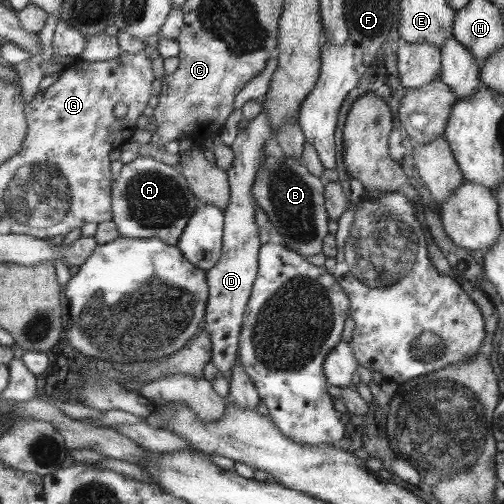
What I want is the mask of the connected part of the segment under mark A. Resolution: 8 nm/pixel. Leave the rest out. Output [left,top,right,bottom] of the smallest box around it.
[113,156,200,246]

